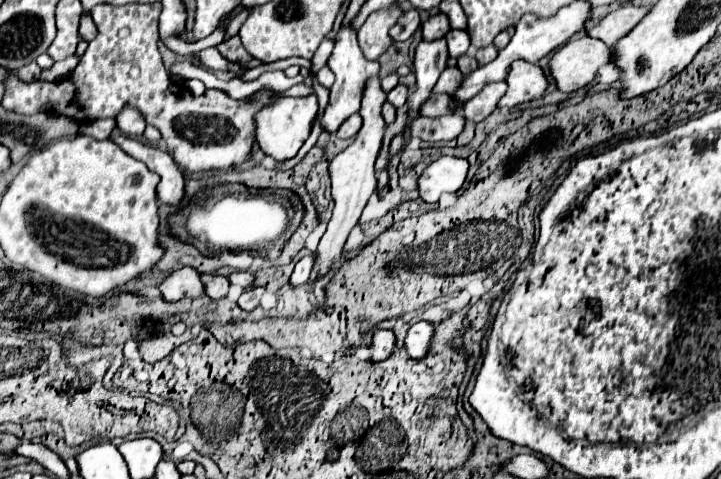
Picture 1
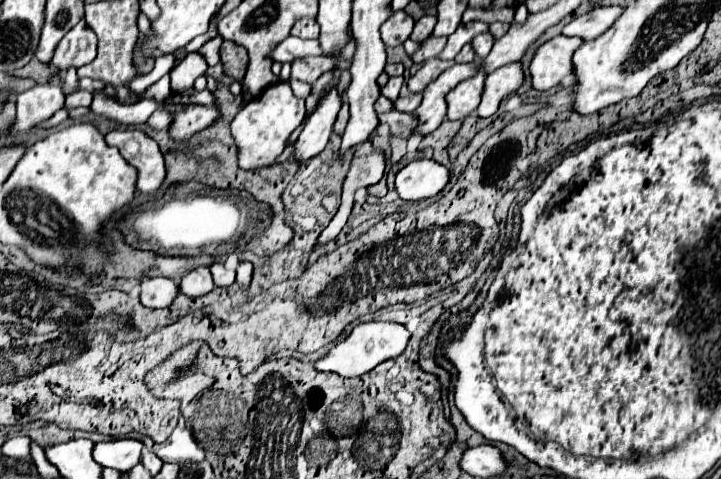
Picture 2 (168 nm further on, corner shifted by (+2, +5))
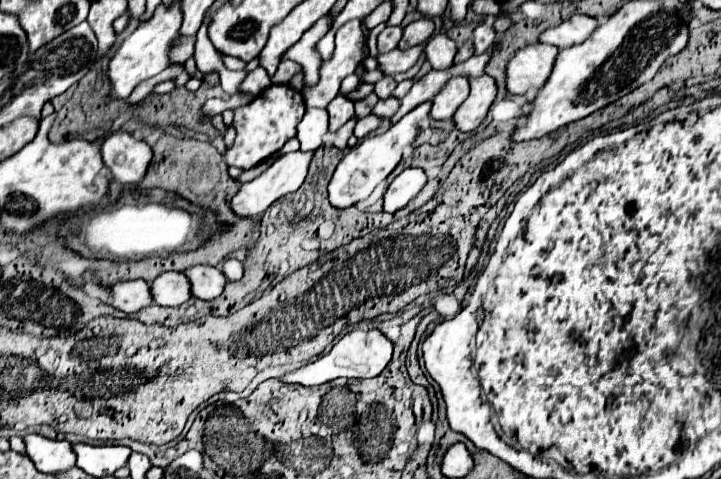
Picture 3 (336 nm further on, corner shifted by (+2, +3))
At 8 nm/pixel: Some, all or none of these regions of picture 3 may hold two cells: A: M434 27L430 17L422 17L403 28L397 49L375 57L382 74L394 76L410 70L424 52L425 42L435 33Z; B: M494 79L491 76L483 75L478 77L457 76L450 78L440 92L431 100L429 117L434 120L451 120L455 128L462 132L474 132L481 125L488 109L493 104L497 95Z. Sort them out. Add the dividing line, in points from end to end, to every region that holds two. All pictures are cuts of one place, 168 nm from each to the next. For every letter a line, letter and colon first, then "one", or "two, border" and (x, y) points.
A: two, border (424, 45), (420, 43), (407, 49), (397, 49)
B: two, border (467, 77), (469, 91), (450, 118)

